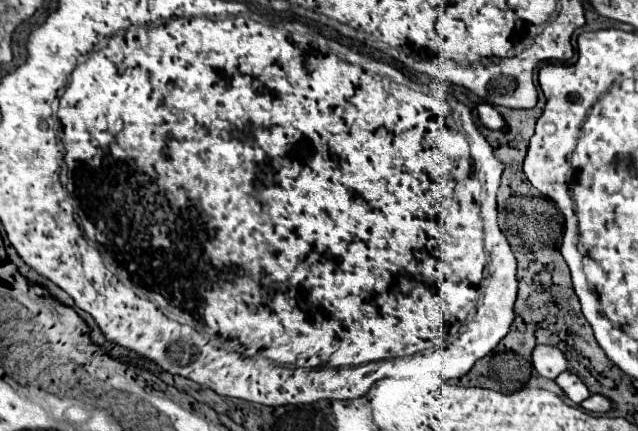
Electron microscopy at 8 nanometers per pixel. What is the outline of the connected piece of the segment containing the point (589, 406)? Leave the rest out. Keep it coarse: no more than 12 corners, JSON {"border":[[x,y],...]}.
{"border":[[600,394],[588,396],[580,406],[588,412],[608,412],[612,402]]}

